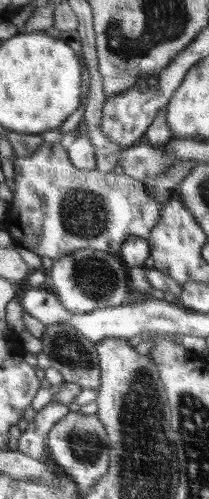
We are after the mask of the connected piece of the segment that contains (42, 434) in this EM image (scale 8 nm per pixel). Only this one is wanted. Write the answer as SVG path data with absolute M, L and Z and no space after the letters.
M52 401L47 403L36 412L28 427L22 430L23 435L18 439L19 450L32 459L51 463L51 451L47 446L48 434L52 427L70 412L68 405Z

